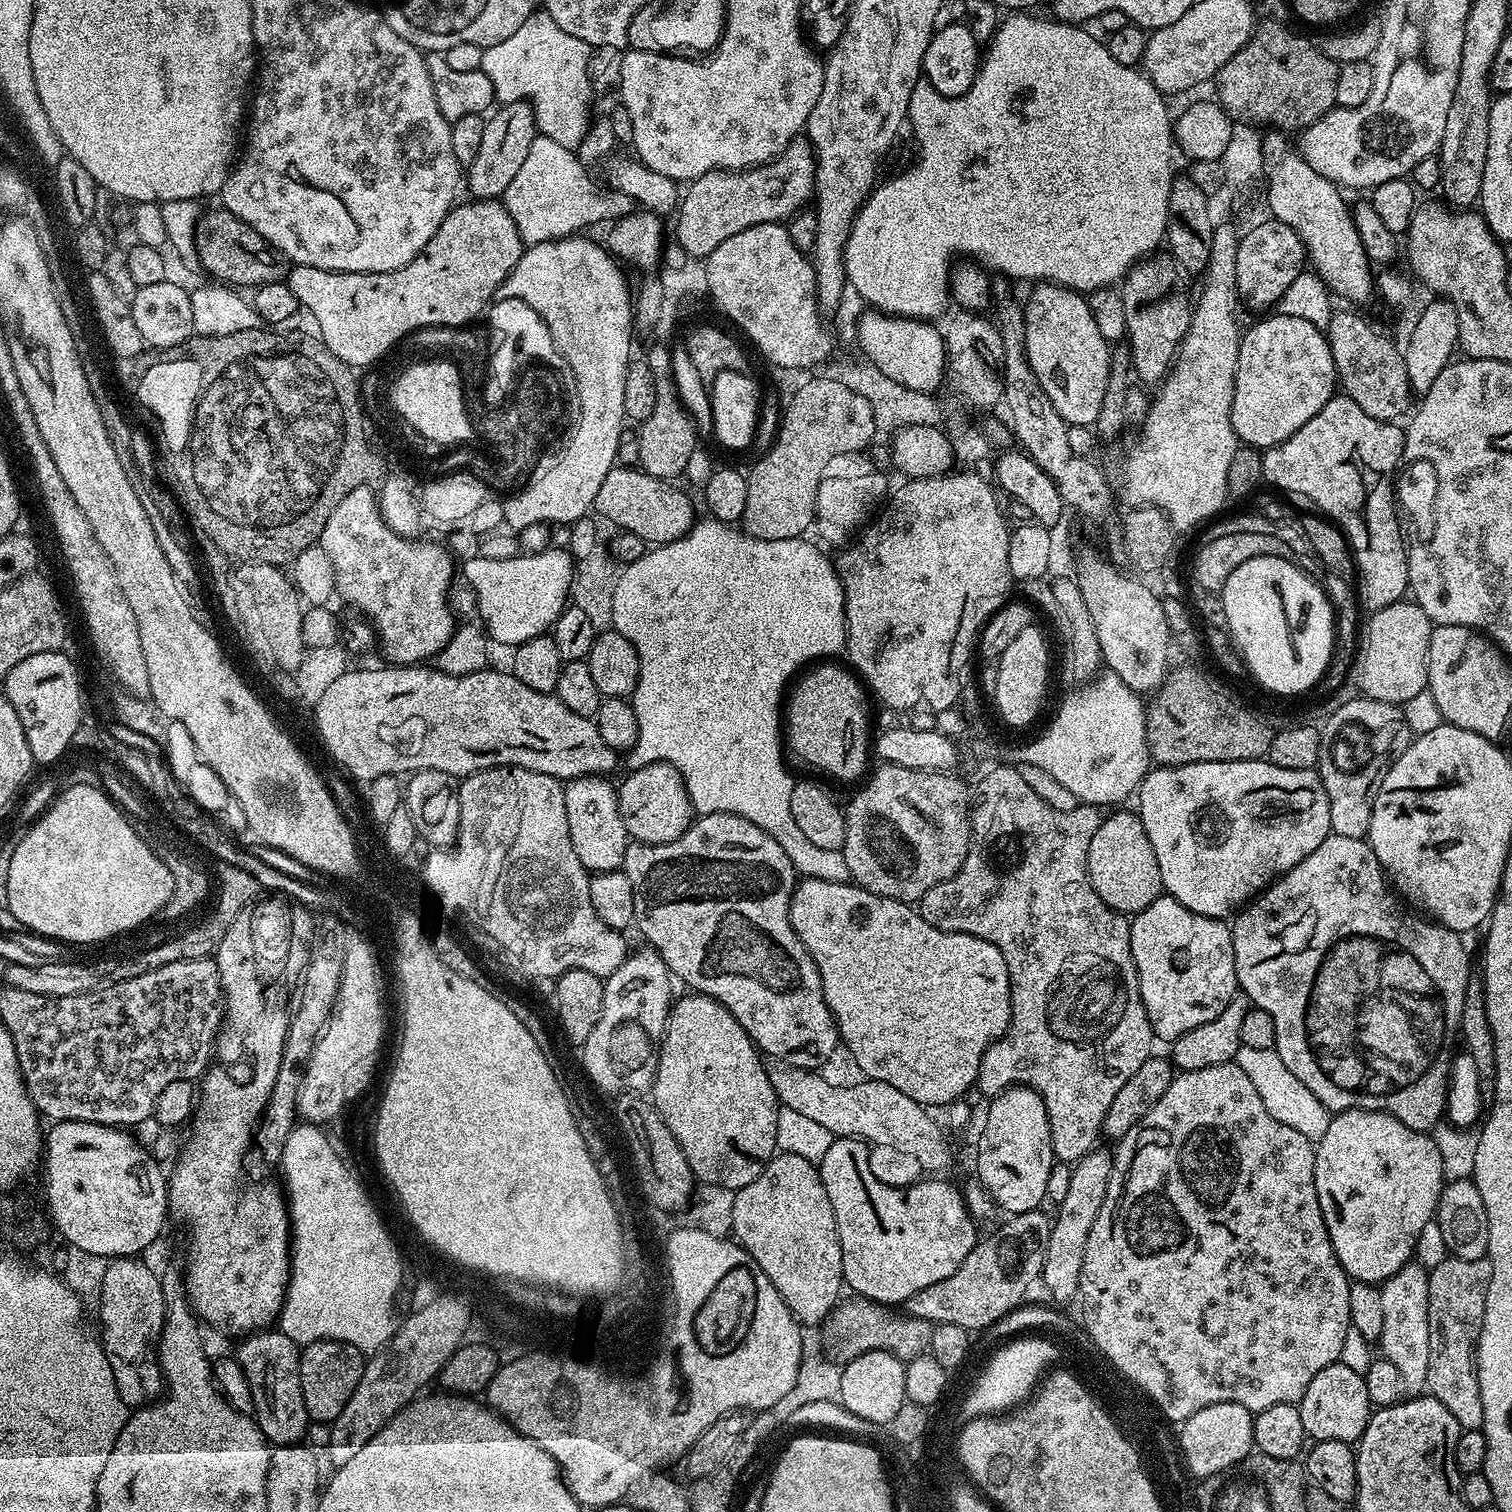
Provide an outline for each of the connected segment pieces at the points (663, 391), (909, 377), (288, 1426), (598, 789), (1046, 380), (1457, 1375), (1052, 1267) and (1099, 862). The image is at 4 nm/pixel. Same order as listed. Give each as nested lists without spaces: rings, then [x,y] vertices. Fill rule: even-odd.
[[[656,344],[646,353],[646,359],[650,370],[654,370],[654,395],[658,397],[658,402],[654,402],[654,411],[650,413],[650,418],[642,421],[638,428],[640,438],[640,463],[639,467],[652,476],[660,480],[675,481],[676,476],[683,477],[688,470],[688,463],[693,452],[697,451],[698,433],[696,425],[693,424],[692,417],[683,406],[676,389],[676,379],[672,374],[672,354],[669,345]]]
[[[868,310],[856,328],[856,336],[860,339],[861,350],[868,355],[869,365],[910,390],[932,394],[946,380],[944,333],[936,326],[926,320],[911,320],[909,316],[889,316],[887,312]]]
[[[278,1330],[251,1333],[237,1344],[234,1355],[250,1382],[250,1394],[254,1394],[252,1412],[265,1441],[272,1446],[301,1443],[304,1431],[310,1427],[300,1381],[301,1349]]]
[[[580,776],[564,784],[566,798],[566,822],[570,826],[570,842],[578,862],[590,874],[597,872],[614,872],[624,867],[624,855],[630,843],[626,826],[618,806],[618,791],[611,779],[599,776]]]
[[[1040,282],[1026,301],[1028,360],[1058,414],[1069,426],[1095,425],[1112,369],[1109,341],[1098,334],[1087,299],[1060,284]]]
[[[1457,1256],[1443,1260],[1437,1268],[1428,1274],[1428,1317],[1430,1318],[1430,1366],[1428,1367],[1427,1391],[1454,1418],[1458,1418],[1461,1429],[1480,1430],[1484,1427],[1482,1418],[1482,1394],[1478,1390],[1478,1374],[1476,1373],[1476,1343],[1480,1341],[1482,1318],[1486,1290],[1490,1282],[1492,1263],[1487,1258],[1482,1260],[1463,1260]]]
[[[1097,1146],[1087,1152],[1082,1159],[1076,1161],[1069,1174],[1069,1189],[1058,1205],[1060,1213],[1052,1220],[1052,1229],[1048,1240],[1044,1243],[1044,1270],[1042,1284],[1048,1287],[1052,1296],[1060,1300],[1068,1300],[1080,1291],[1080,1275],[1082,1274],[1082,1254],[1086,1254],[1086,1238],[1090,1238],[1090,1230],[1094,1226],[1094,1218],[1098,1218],[1098,1210],[1102,1210],[1102,1202],[1106,1202],[1106,1190],[1112,1173],[1113,1153],[1103,1146]]]
[[[1112,810],[1101,819],[1094,838],[1090,838],[1088,851],[1088,877],[1102,902],[1115,912],[1135,914],[1146,910],[1164,892],[1162,870],[1158,870],[1158,858],[1154,858],[1154,846],[1146,838],[1139,815],[1135,811]]]

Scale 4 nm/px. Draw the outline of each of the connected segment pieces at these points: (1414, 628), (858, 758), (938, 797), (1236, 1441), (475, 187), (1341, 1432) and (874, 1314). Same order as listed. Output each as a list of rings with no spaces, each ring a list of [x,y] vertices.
[[[1397,602],[1367,617],[1364,633],[1359,633],[1354,648],[1354,675],[1358,678],[1360,696],[1369,700],[1403,705],[1414,698],[1414,694],[1428,687],[1428,647],[1432,637],[1433,623],[1415,602]]]
[[[820,662],[809,667],[791,685],[790,691],[787,693],[786,707],[782,712],[782,724],[786,729],[787,747],[788,744],[792,747],[794,755],[801,756],[806,763],[813,764],[814,767],[821,768],[822,771],[829,772],[830,775],[837,776],[840,780],[857,779],[856,781],[859,781],[869,771],[868,700],[864,697],[865,685],[847,667],[845,668],[839,668],[836,662]]]
[[[881,763],[879,767],[880,769],[878,769],[876,773],[873,771],[871,775],[859,785],[861,788],[853,794],[852,801],[850,801],[849,804],[846,804],[846,807],[844,808],[846,842],[844,843],[842,851],[846,858],[846,866],[850,866],[852,880],[866,890],[870,890],[874,894],[885,896],[886,898],[894,898],[895,900],[902,900],[905,902],[918,902],[934,886],[938,886],[942,882],[946,882],[950,879],[954,874],[958,874],[962,862],[966,862],[968,848],[972,845],[970,788],[967,788],[967,786],[956,777],[956,774],[953,774],[952,772],[919,772],[918,770],[903,768],[897,764],[885,763]]]
[[[1222,1402],[1214,1406],[1206,1406],[1202,1410],[1198,1410],[1198,1414],[1194,1414],[1188,1420],[1183,1421],[1181,1428],[1184,1429],[1181,1430],[1180,1436],[1178,1434],[1178,1448],[1182,1453],[1187,1471],[1193,1477],[1207,1478],[1212,1471],[1216,1471],[1228,1463],[1234,1466],[1247,1460],[1254,1448],[1252,1442],[1253,1419],[1253,1413],[1247,1412],[1242,1406],[1238,1406],[1234,1402]]]
[[[527,103],[503,104],[497,107],[484,121],[482,146],[478,149],[478,155],[474,157],[472,164],[467,165],[467,195],[473,200],[494,200],[503,197],[506,186],[510,186],[511,180],[518,175],[518,170],[530,150],[530,142],[534,142],[536,135],[538,131],[535,114]]]
[[[1337,1362],[1326,1366],[1326,1370],[1318,1373],[1310,1381],[1310,1386],[1306,1386],[1306,1394],[1302,1394],[1300,1399],[1298,1407],[1302,1414],[1304,1435],[1313,1441],[1329,1440],[1355,1445],[1373,1414],[1374,1407],[1367,1394],[1363,1375],[1344,1363]]]
[[[851,1299],[837,1303],[822,1325],[823,1351],[829,1360],[843,1366],[867,1352],[889,1352],[894,1358],[907,1362],[929,1351],[934,1329],[930,1321],[903,1315],[887,1304],[875,1304],[873,1300]]]

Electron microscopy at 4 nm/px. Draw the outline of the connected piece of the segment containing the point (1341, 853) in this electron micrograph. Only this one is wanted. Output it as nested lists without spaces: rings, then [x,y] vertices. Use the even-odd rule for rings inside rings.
[[[1329,834],[1322,846],[1314,850],[1314,854],[1302,858],[1298,866],[1285,872],[1251,903],[1235,913],[1230,924],[1234,966],[1239,991],[1248,997],[1251,1007],[1266,1010],[1266,1014],[1274,1018],[1275,1050],[1278,1058],[1286,1062],[1286,1070],[1290,1070],[1290,1074],[1294,1074],[1298,1082],[1304,1083],[1310,1089],[1310,1094],[1314,1094],[1314,1098],[1318,1098],[1318,1102],[1322,1102],[1322,1106],[1326,1106],[1329,1113],[1345,1112],[1348,1108],[1365,1108],[1367,1112],[1389,1112],[1391,1116],[1398,1118],[1398,1122],[1410,1126],[1410,1130],[1431,1133],[1432,1129],[1441,1123],[1447,1106],[1448,1072],[1454,1055],[1452,1043],[1457,1043],[1458,1040],[1463,1002],[1470,981],[1468,952],[1460,941],[1463,940],[1461,933],[1452,932],[1431,919],[1421,918],[1419,915],[1411,916],[1407,910],[1409,911],[1390,887],[1386,873],[1380,867],[1367,839]]]

